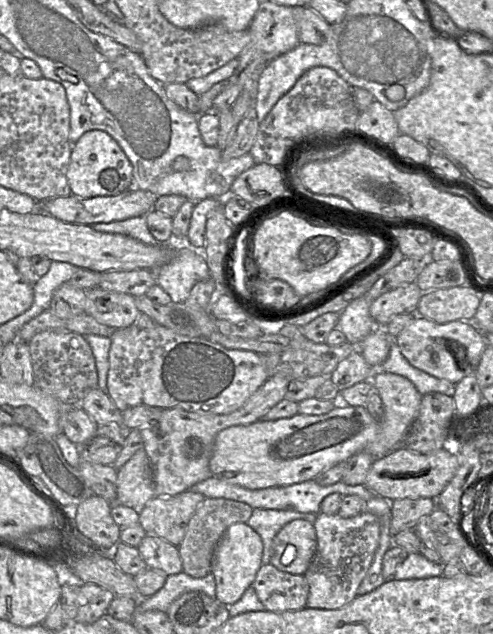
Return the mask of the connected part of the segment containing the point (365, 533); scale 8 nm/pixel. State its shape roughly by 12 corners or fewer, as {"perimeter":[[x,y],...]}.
{"perimeter":[[319,512],[306,607],[356,596],[380,540],[376,515]]}

